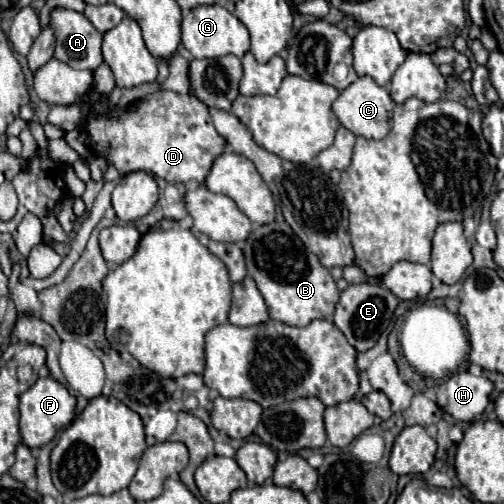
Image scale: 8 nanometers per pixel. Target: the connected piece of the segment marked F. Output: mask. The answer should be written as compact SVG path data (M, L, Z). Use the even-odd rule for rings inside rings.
M52 377L38 379L26 393L20 395L20 437L22 437L22 443L30 449L50 443L56 437L56 433L74 419L74 407L76 407L76 399L66 391L66 387L62 387Z

